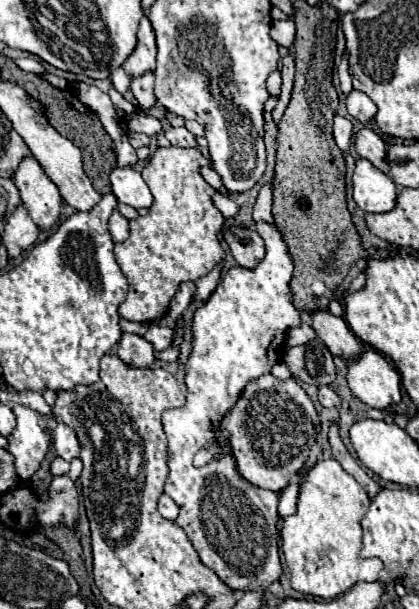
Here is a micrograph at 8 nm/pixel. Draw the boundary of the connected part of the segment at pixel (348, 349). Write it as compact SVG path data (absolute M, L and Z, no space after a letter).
M310 311L312 317L312 329L316 331L316 337L330 349L332 355L340 355L344 359L356 357L360 353L362 343L352 333L348 323L342 317L332 315L330 311Z

